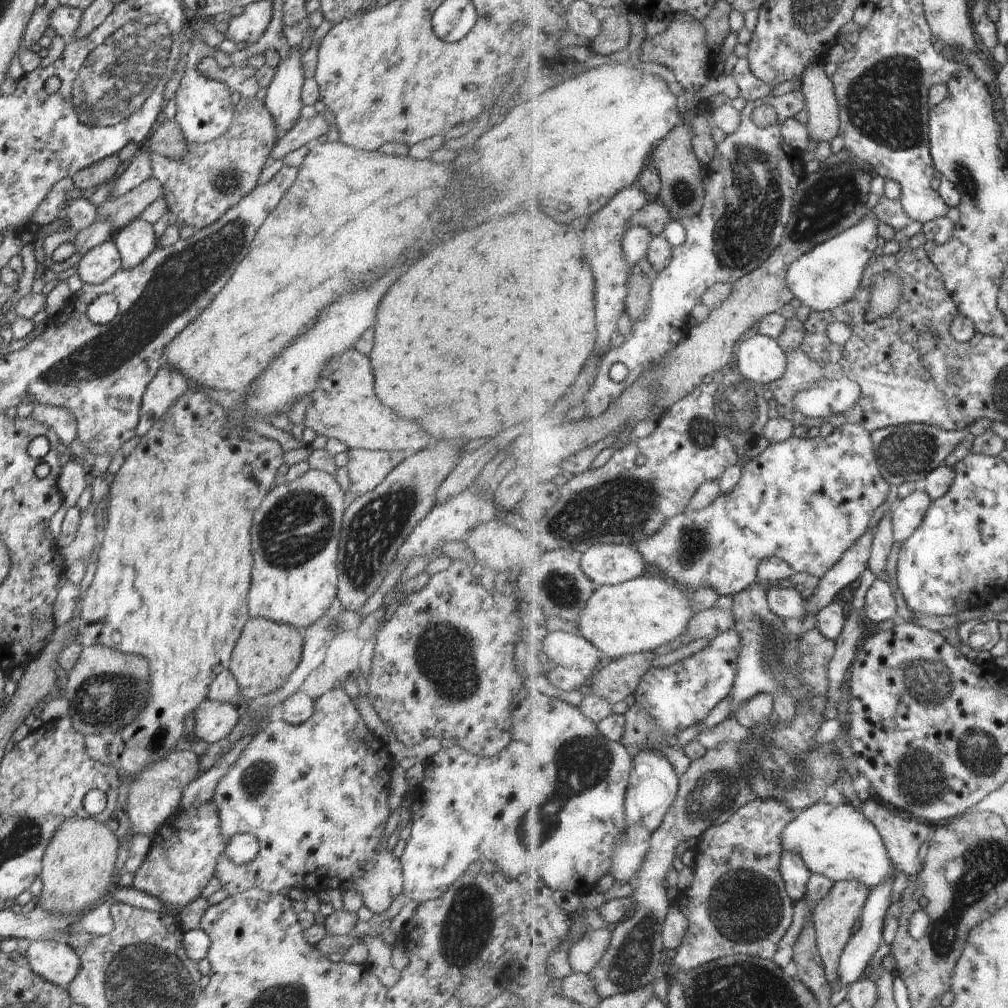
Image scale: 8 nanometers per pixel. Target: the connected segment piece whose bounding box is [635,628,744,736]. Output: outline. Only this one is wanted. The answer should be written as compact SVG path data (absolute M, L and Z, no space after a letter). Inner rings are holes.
M732 628L713 638L709 645L693 654L691 657L670 665L669 667L652 667L644 676L638 692L636 702L640 702L656 720L660 728L668 734L680 734L690 726L704 722L714 708L733 694L736 680L738 680L738 662L742 654L744 642L738 629Z

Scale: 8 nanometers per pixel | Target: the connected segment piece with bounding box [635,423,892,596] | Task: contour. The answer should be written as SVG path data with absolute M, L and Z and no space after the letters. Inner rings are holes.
M846 423L837 427L830 436L826 437L820 435L814 438L794 437L786 442L771 444L758 458L744 463L743 470L742 480L740 480L730 494L723 494L714 504L710 504L706 508L700 508L700 510L687 509L686 512L682 512L682 514L674 516L672 520L668 520L666 526L660 532L656 532L654 536L648 536L648 538L636 542L635 545L643 552L648 564L656 566L678 584L687 586L689 591L696 591L700 588L712 588L720 596L735 596L740 594L742 590L750 588L754 583L759 582L760 563L762 560L772 557L786 560L790 566L794 566L796 573L810 572L810 574L817 576L821 581L844 558L846 552L849 552L850 548L853 548L861 540L862 536L869 531L868 526L870 526L876 510L892 494L891 484L882 474L872 433L867 428L864 428L862 424L856 423Z

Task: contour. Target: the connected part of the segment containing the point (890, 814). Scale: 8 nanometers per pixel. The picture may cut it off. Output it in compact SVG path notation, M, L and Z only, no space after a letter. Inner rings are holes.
M869 798L864 803L865 815L878 827L878 830L882 833L882 838L886 841L886 846L889 848L890 856L895 862L897 870L904 871L907 875L920 875L920 872L925 868L925 861L922 860L920 852L922 848L926 846L926 842L930 840L930 824L921 822L920 820L911 820L909 818L902 818L898 812L894 813L894 807L892 810L886 806L882 800L874 800Z

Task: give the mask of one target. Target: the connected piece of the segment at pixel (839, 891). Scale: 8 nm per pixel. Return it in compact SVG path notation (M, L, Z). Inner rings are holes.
M860 880L836 881L832 892L816 906L814 915L818 944L822 953L829 981L837 985L840 979L840 961L854 934L854 924L862 920L871 889Z

